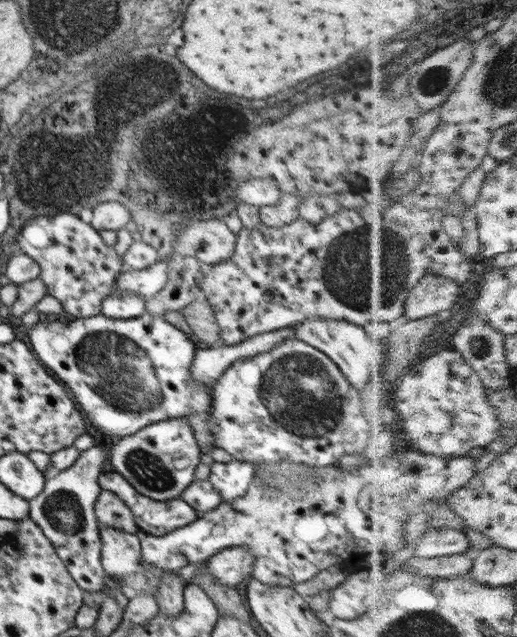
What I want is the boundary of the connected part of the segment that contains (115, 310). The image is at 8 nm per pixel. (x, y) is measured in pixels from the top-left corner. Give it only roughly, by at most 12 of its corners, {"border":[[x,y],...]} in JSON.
{"border":[[130,291],[108,295],[102,315],[130,319],[145,313],[146,298]]}

